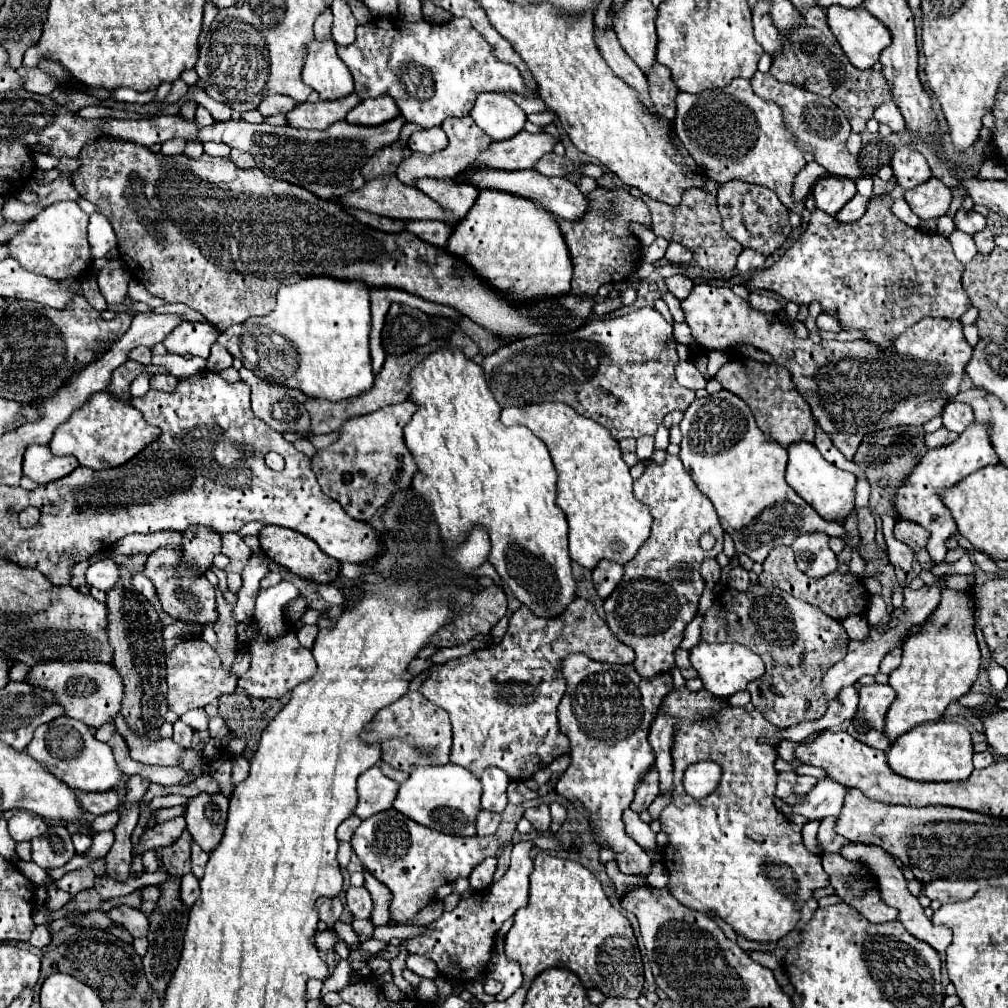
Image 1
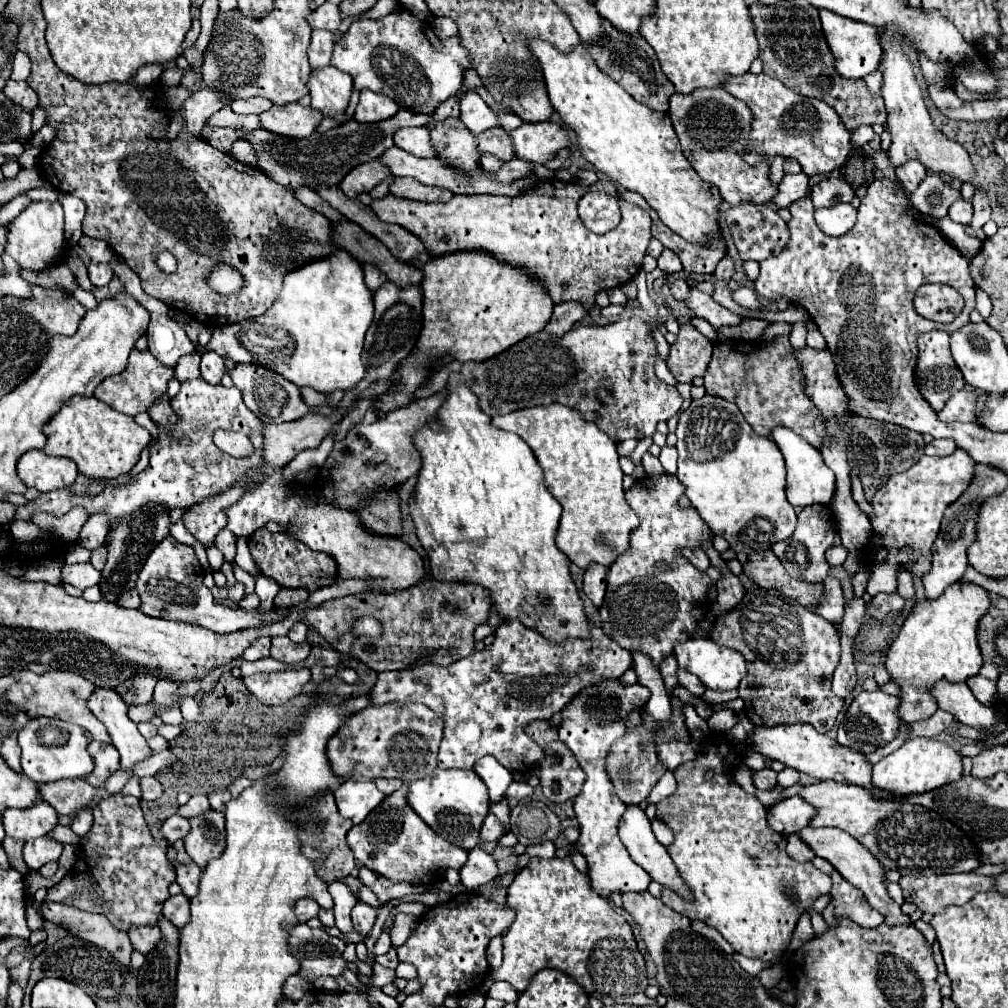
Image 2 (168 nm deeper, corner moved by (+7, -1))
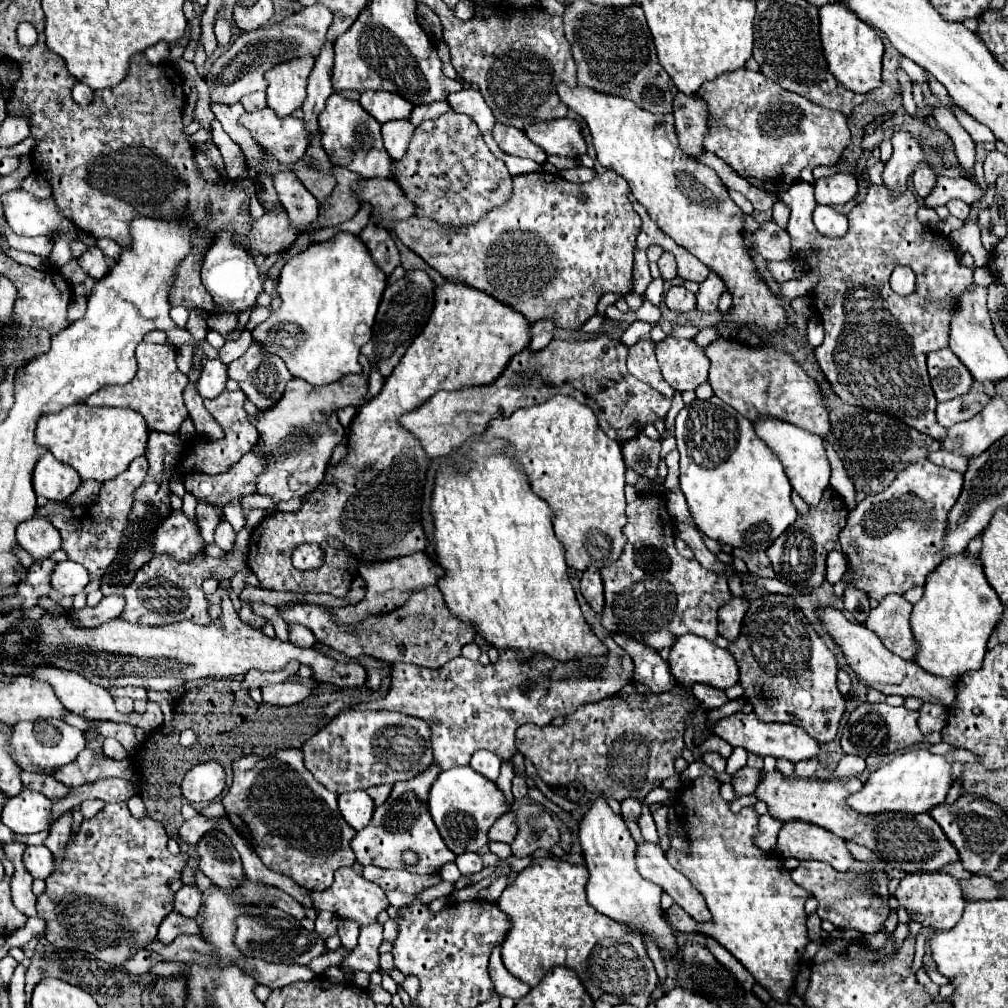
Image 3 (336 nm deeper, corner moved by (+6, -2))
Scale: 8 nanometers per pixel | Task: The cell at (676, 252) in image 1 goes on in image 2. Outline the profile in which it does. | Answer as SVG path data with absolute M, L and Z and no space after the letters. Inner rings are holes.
M664 250L658 258L658 268L664 272L664 274L672 274L672 272L680 272L682 270L682 262L680 258L672 252L672 250Z

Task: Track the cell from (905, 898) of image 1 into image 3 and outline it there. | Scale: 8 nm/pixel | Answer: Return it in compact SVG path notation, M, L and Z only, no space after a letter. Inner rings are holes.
M787 821L779 829L779 839L775 853L779 857L795 857L795 859L815 859L827 861L837 871L847 871L855 859L847 851L845 841L831 831L823 831L823 827L815 827L803 821Z

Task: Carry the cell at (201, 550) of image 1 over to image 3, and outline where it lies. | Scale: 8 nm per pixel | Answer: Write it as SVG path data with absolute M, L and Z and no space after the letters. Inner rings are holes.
M259 449L249 451L243 459L221 475L191 473L185 477L185 489L197 499L207 499L219 507L225 507L233 499L243 499L245 495L257 493L255 479L263 473L263 455Z

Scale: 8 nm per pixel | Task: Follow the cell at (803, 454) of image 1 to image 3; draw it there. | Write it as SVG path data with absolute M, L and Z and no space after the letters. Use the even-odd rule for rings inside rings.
M761 417L753 423L755 435L759 439L763 439L763 443L777 455L777 459L781 461L785 475L791 481L791 487L803 497L803 501L807 505L817 505L821 501L823 491L829 485L829 477L831 477L831 467L825 455L825 447L823 447L823 439L811 431L805 431L801 427L793 427L793 423L775 419L775 417Z

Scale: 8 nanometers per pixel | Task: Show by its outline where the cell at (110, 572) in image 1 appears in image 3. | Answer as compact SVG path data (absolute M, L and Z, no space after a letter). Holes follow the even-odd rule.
M61 561L55 565L55 569L51 571L49 577L51 587L59 593L59 595L77 595L85 589L85 585L89 583L89 575L87 569L75 561Z

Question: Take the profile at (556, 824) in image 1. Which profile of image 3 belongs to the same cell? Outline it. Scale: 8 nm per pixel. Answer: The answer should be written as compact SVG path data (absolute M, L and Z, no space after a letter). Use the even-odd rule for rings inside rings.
M501 945L495 947L490 955L489 959L489 975L495 983L495 989L499 995L503 997L511 997L515 1001L519 1001L521 997L525 997L529 993L529 985L515 979L503 965L501 959Z

